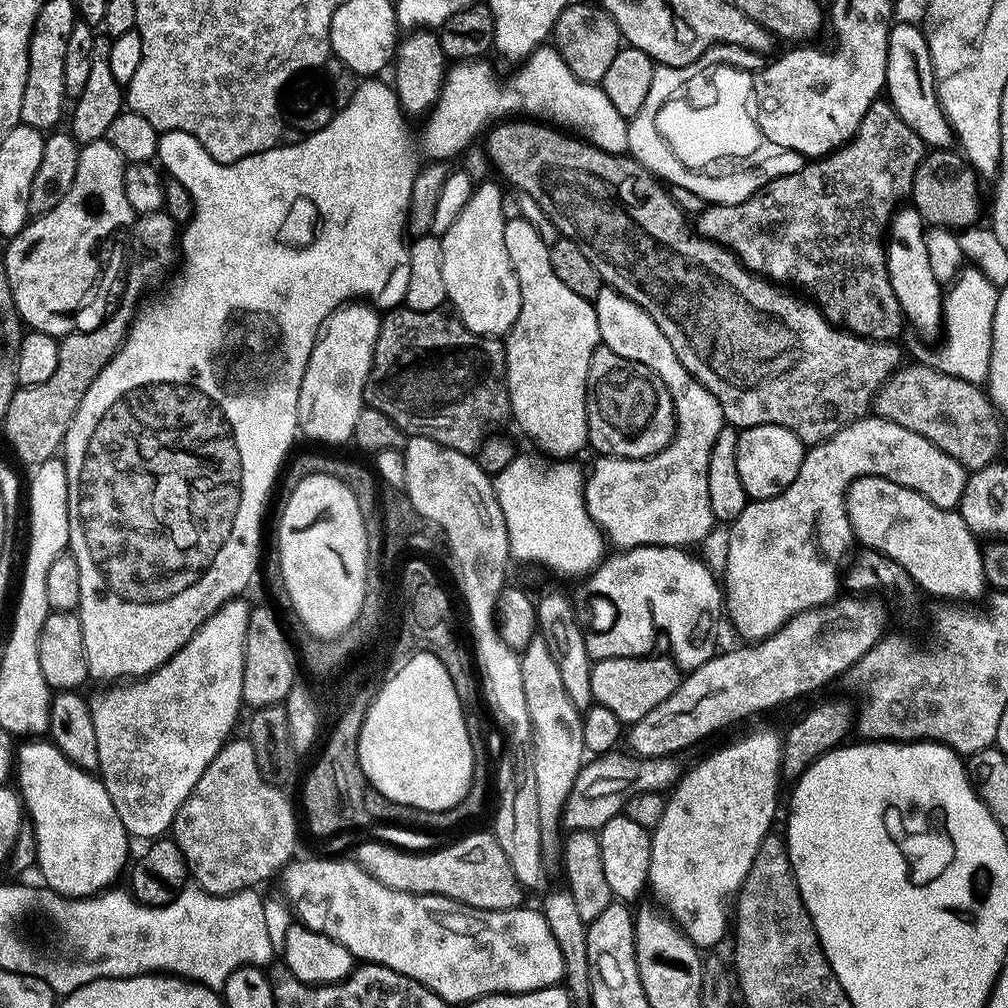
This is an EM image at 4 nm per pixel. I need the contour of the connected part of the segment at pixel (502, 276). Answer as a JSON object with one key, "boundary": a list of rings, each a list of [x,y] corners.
{"boundary":[[[480,184],[469,204],[449,232],[442,237],[443,277],[449,305],[471,332],[480,336],[504,338],[522,314],[522,286],[506,251],[506,226],[502,214],[505,189],[496,184]]]}

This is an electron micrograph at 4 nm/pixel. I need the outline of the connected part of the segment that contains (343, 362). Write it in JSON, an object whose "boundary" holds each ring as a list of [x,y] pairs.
{"boundary":[[[364,302],[344,305],[328,320],[316,341],[306,378],[298,398],[300,431],[320,444],[349,443],[358,426],[358,418],[366,409],[366,386],[374,366],[374,354],[381,336],[383,319],[379,311]]]}

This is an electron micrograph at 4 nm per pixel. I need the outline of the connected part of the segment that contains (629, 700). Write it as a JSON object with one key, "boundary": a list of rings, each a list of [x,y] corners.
{"boundary":[[[671,657],[642,659],[606,659],[597,661],[592,669],[592,690],[595,703],[606,706],[620,721],[631,726],[646,718],[662,702],[666,702],[682,681],[682,673]]]}

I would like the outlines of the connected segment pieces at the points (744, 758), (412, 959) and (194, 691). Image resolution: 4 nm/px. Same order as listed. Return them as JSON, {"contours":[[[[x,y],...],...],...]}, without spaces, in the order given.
{"contours":[[[[760,728],[757,732],[748,732],[745,736],[738,737],[733,744],[710,753],[705,760],[698,761],[689,772],[687,769],[681,775],[679,784],[667,797],[660,824],[652,832],[649,870],[651,893],[654,892],[659,905],[665,904],[667,908],[664,908],[671,919],[689,935],[693,945],[700,950],[716,947],[725,938],[727,930],[729,933],[730,901],[744,887],[759,847],[773,831],[776,807],[780,804],[783,748],[780,732],[778,734],[768,728]]],[[[296,858],[285,868],[282,873],[282,879],[284,879],[283,899],[290,905],[295,919],[301,925],[310,931],[324,933],[334,942],[340,943],[357,961],[366,964],[380,964],[383,968],[389,968],[398,974],[417,980],[422,986],[426,986],[434,994],[441,996],[449,1006],[456,1006],[456,1004],[468,1006],[471,1005],[472,1001],[481,1000],[484,996],[541,992],[547,988],[557,987],[565,979],[562,950],[559,949],[558,942],[555,940],[554,934],[551,933],[543,911],[536,910],[536,912],[531,912],[528,906],[508,909],[505,912],[474,909],[460,901],[454,901],[450,897],[416,896],[414,893],[399,892],[398,890],[387,888],[352,858],[349,858],[349,860],[301,860],[301,858]]],[[[237,598],[222,606],[189,644],[156,672],[91,697],[94,730],[98,730],[99,775],[129,837],[137,836],[147,842],[167,837],[173,831],[175,816],[233,735],[240,708],[245,707],[246,640],[253,610],[253,605],[246,601]]]]}

